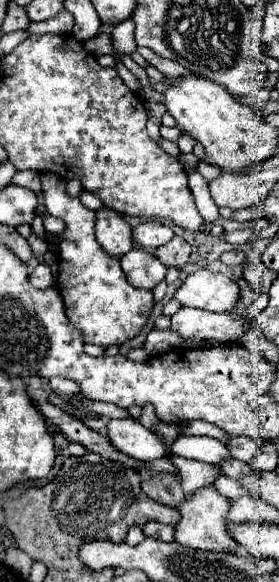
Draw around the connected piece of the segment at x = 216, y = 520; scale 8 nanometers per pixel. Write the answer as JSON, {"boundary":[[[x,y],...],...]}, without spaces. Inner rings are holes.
{"boundary":[[[213,485],[199,489],[195,495],[187,497],[187,501],[179,507],[181,511],[181,523],[175,527],[175,541],[201,551],[213,551],[213,553],[235,553],[237,545],[233,543],[231,535],[227,535],[227,511],[229,511],[229,499],[225,499]]]}

